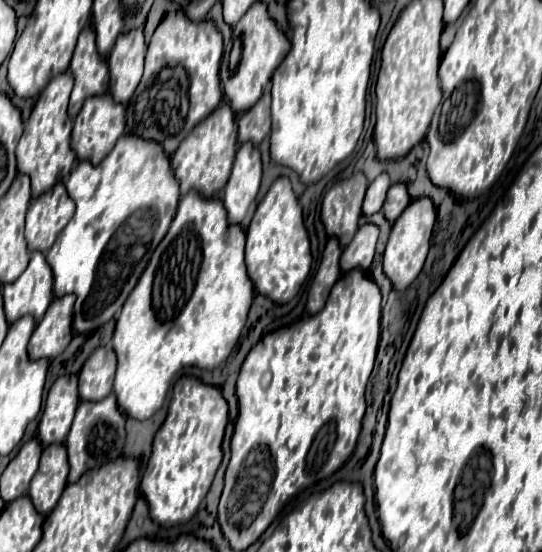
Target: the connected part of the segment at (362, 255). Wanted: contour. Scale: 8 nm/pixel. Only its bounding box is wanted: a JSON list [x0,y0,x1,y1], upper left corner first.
[339,224,379,272]

